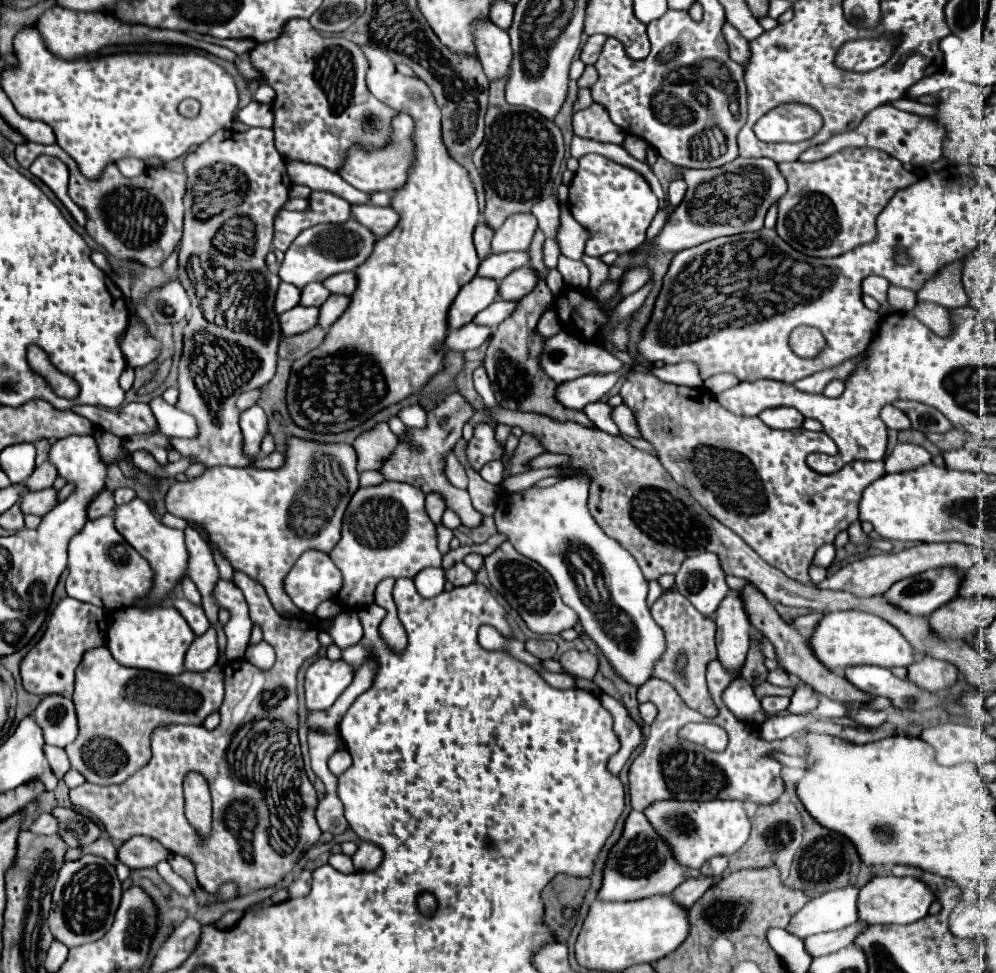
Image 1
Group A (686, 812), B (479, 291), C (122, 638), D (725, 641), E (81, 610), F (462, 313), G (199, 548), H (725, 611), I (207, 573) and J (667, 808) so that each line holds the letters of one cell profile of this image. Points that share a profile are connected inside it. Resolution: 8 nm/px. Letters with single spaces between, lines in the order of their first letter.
A J
B F
C
D H
E
G I

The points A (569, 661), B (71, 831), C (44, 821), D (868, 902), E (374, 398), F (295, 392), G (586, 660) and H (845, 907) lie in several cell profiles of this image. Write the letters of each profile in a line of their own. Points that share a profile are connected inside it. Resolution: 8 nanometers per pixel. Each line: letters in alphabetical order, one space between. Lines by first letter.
A G
B
C
D
E F
H

